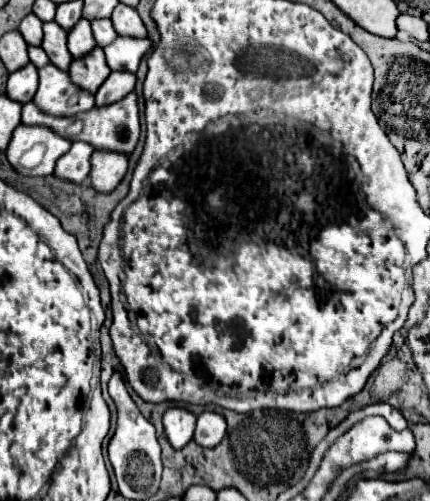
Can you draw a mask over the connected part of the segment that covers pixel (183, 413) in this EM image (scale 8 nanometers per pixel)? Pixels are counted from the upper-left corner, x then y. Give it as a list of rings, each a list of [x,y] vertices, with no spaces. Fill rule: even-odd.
[[[172,406],[164,412],[164,430],[170,444],[174,444],[176,450],[184,448],[192,440],[194,428],[196,428],[196,416],[190,410]]]

